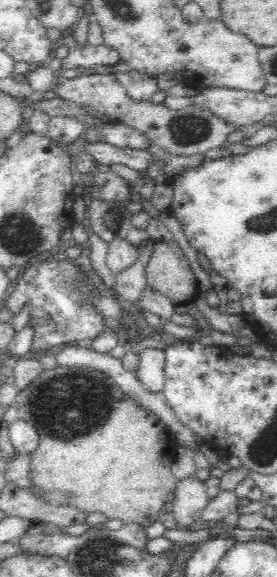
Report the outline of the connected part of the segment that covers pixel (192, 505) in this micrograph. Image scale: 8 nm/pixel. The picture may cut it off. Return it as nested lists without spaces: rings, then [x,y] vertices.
[[[197,474],[178,479],[173,492],[172,514],[175,514],[178,525],[190,525],[190,513],[205,507],[210,500],[207,497],[208,488],[205,481]]]

